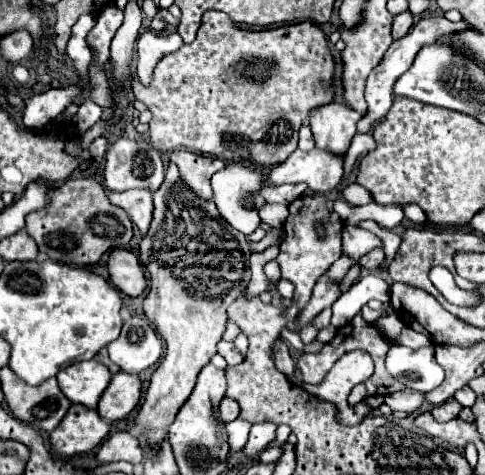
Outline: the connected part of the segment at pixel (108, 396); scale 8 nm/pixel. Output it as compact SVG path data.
M118 372L112 376L112 382L102 394L96 410L104 420L110 422L122 420L136 408L136 404L140 402L140 394L142 394L140 378L134 374Z

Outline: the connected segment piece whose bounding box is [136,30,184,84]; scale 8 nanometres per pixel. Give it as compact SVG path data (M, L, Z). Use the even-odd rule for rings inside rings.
M144 32L138 38L136 44L136 52L138 52L138 64L136 64L136 72L140 76L140 80L144 84L150 82L152 70L158 64L160 56L166 56L168 52L178 50L178 46L182 46L182 36L180 34L154 34L154 32Z

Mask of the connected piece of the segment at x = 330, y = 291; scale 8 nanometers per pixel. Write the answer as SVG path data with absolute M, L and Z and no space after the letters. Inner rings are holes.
M328 276L318 278L318 282L314 286L314 294L312 294L308 306L304 308L304 312L298 318L298 326L306 326L308 322L312 322L312 318L316 314L320 314L324 308L332 306L338 300L338 296L342 294L340 292L340 282L342 280L332 280Z

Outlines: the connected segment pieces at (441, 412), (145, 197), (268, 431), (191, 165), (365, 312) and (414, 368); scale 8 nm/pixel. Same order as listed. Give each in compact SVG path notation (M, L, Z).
M452 400L452 402L442 404L440 408L432 408L430 412L432 412L432 416L434 416L438 422L448 422L448 420L452 420L452 418L458 418L460 410L462 410L462 406L460 406L456 400Z
M150 190L114 192L108 198L112 204L116 204L128 212L128 216L140 228L142 234L148 232L148 226L152 220L152 192Z
M262 422L262 424L254 424L250 430L250 438L248 444L244 446L244 454L246 456L254 456L258 452L262 452L268 444L274 442L276 438L276 424L272 422Z
M188 150L172 152L170 160L176 160L176 164L182 172L182 180L186 180L186 184L190 184L190 188L194 188L194 192L198 196L202 196L206 200L212 198L210 178L212 178L212 174L216 174L218 170L222 170L226 166L224 160L192 154Z
M368 306L362 308L362 316L364 316L364 320L368 320L368 322L376 322L378 318L388 316L388 314L394 314L394 310L392 310L390 306L388 306L386 310L372 310L372 308L368 308Z
M392 346L386 356L388 372L398 378L406 388L418 392L430 392L444 382L444 370L434 358L434 348L406 348Z

